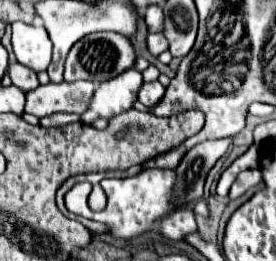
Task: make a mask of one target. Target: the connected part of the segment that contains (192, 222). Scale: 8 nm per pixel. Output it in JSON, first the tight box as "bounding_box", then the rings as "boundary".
{"bounding_box":[65,169,197,239],"boundary":[[[143,169],[139,175],[129,179],[103,179],[99,185],[107,195],[107,207],[103,211],[91,211],[87,205],[87,197],[91,193],[91,183],[79,183],[65,195],[65,205],[71,213],[89,217],[109,225],[111,235],[129,239],[131,235],[139,235],[151,229],[161,231],[169,239],[183,237],[197,230],[195,213],[189,209],[173,209],[171,205],[171,189],[175,183],[175,171],[169,169]]]}

